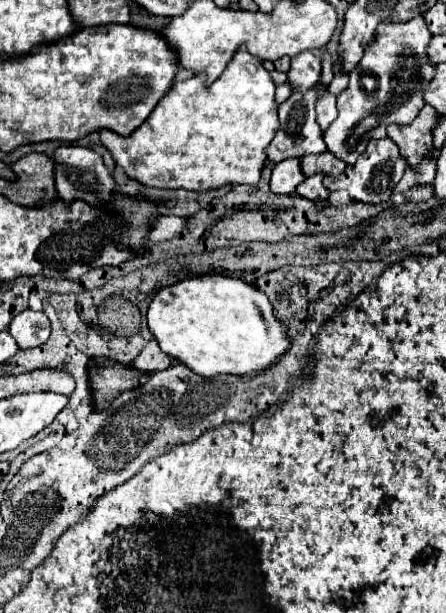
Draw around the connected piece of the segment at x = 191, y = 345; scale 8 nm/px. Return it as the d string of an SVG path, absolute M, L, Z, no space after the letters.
M205 273L163 287L153 295L147 323L169 357L203 377L221 373L253 377L289 347L285 329L275 319L267 295L255 285L227 275Z

